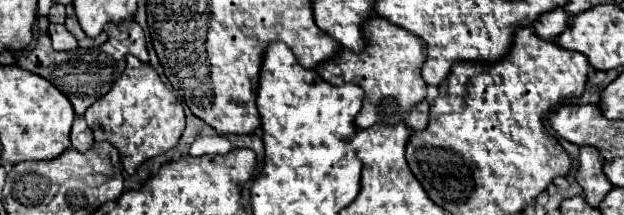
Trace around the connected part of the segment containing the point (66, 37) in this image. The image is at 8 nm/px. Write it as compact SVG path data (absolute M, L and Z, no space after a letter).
M50 24L48 32L50 32L50 38L52 38L52 46L56 50L72 50L72 48L78 46L76 38L66 30L64 24Z

